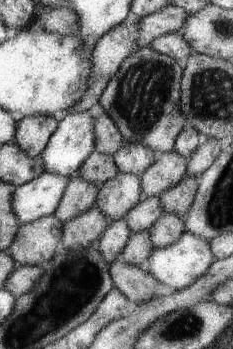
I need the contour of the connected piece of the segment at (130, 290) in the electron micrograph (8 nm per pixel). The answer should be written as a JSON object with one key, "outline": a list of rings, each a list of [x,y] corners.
{"outline":[[[119,259],[111,264],[114,287],[120,289],[129,301],[136,304],[148,302],[157,287],[157,279],[145,268],[125,264]]]}

